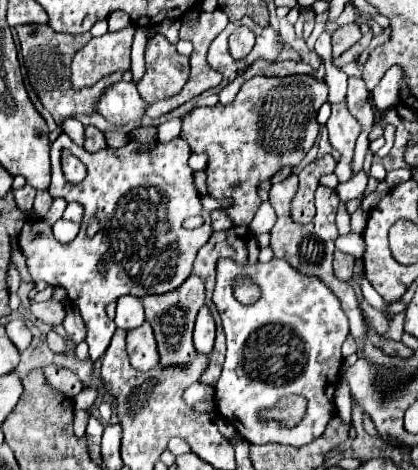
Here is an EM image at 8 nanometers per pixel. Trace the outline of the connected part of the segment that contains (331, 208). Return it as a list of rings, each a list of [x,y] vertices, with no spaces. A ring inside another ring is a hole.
[[[291,173],[285,181],[273,183],[269,193],[271,193],[269,203],[273,205],[273,209],[277,213],[277,223],[271,229],[271,249],[273,249],[275,257],[289,261],[295,269],[299,269],[305,275],[321,277],[321,281],[325,281],[329,285],[329,289],[333,289],[333,293],[339,297],[341,307],[343,307],[345,315],[349,317],[351,335],[355,337],[357,343],[361,343],[365,339],[365,335],[367,335],[367,323],[365,323],[363,311],[359,309],[359,299],[355,295],[353,285],[349,285],[345,281],[339,281],[333,275],[333,267],[331,267],[331,261],[333,261],[333,241],[339,235],[337,229],[335,229],[335,213],[337,213],[337,205],[339,205],[339,195],[333,189],[321,185],[317,189],[317,193],[315,193],[315,207],[317,207],[315,219],[311,223],[307,223],[307,225],[299,225],[291,217],[291,201],[293,201],[293,197],[297,193],[297,175]]]

